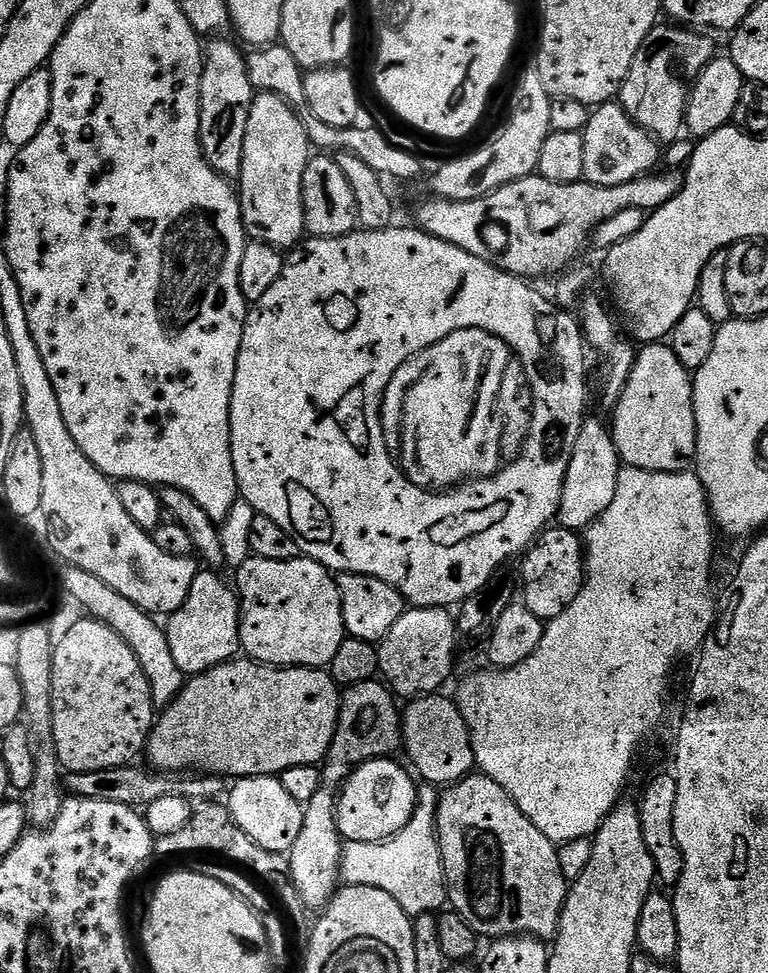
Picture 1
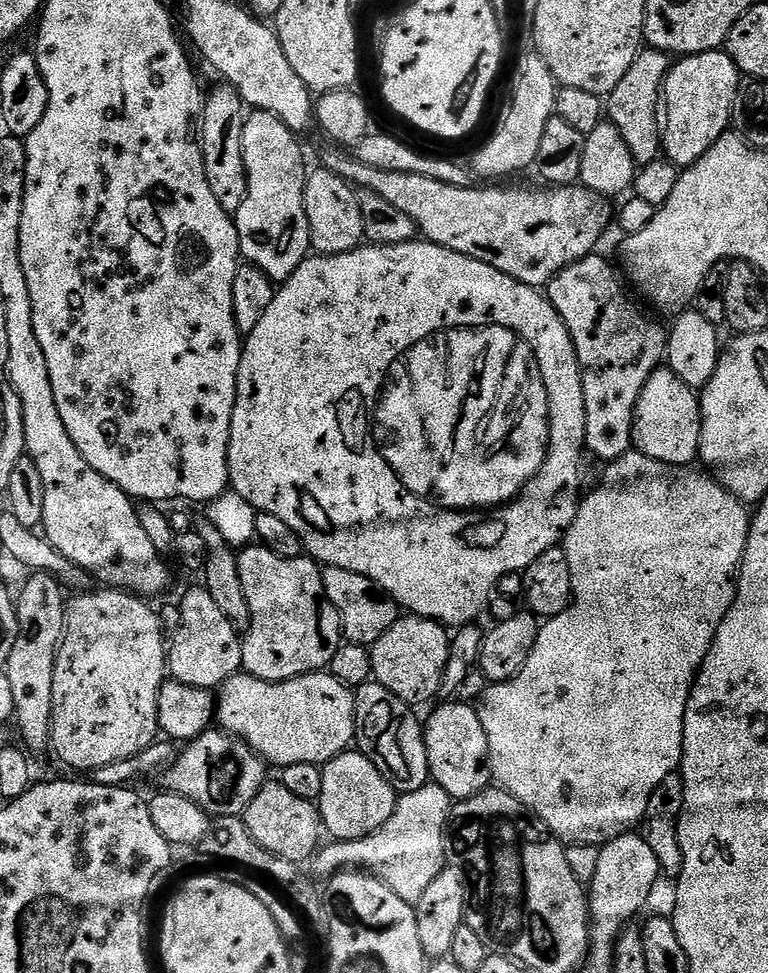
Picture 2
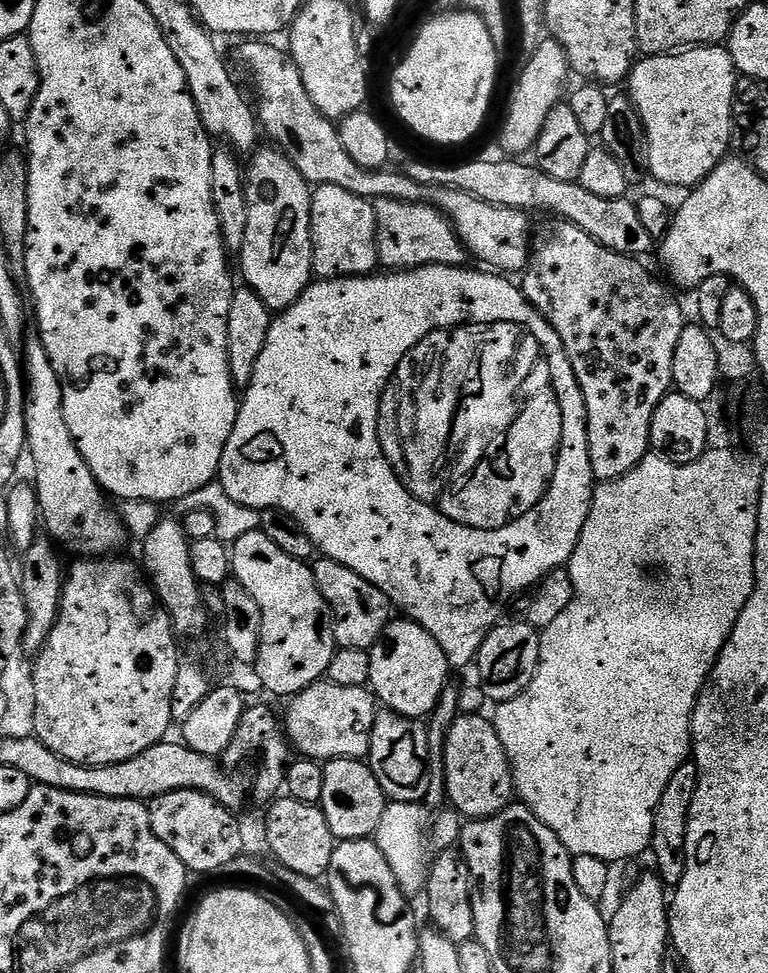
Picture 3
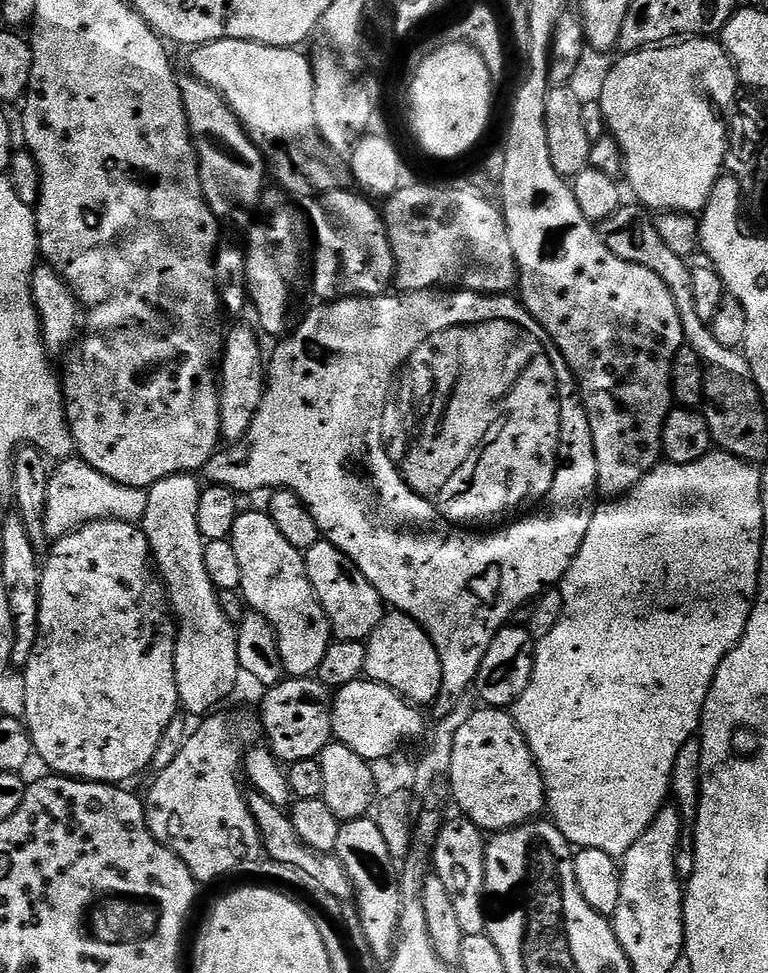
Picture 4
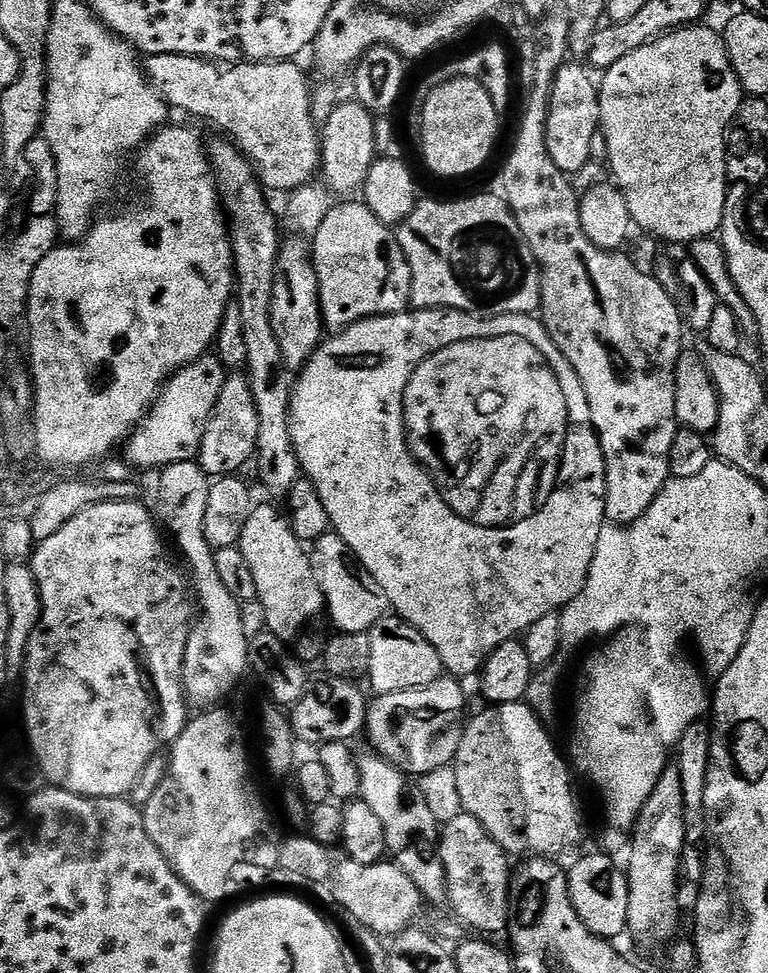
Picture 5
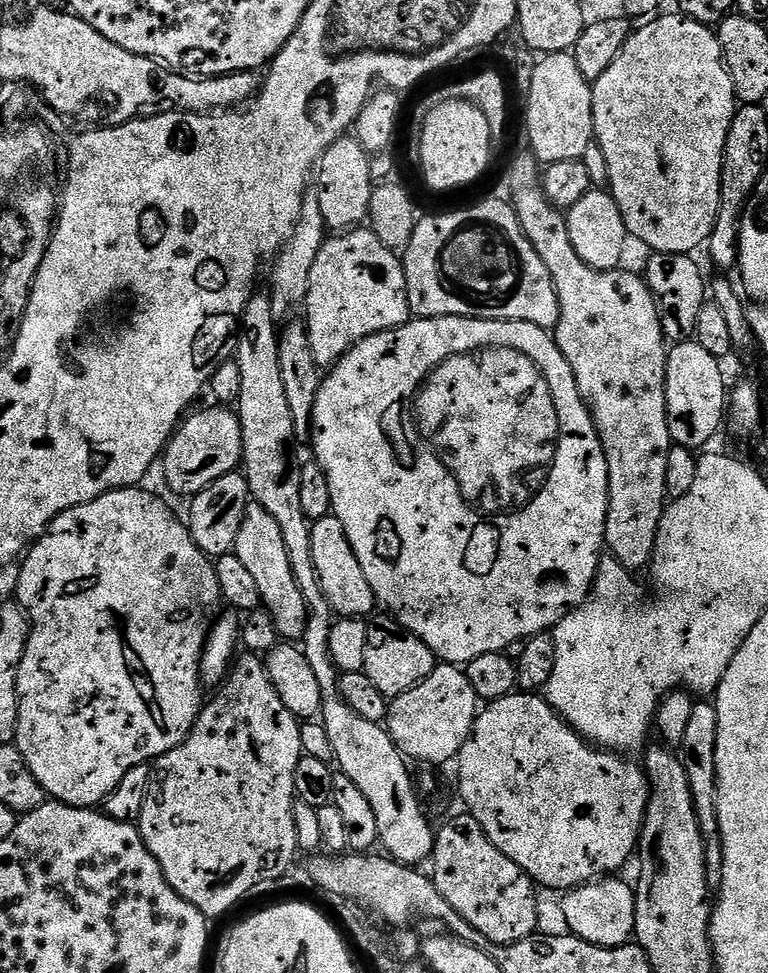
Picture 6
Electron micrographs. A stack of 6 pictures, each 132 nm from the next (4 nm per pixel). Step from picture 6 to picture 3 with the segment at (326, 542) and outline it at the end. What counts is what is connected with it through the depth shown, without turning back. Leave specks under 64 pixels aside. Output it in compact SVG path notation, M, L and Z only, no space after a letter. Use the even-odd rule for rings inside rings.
M320 558L311 565L314 582L318 582L318 590L324 599L327 615L330 617L332 638L336 648L353 648L354 650L371 650L383 634L388 621L393 619L392 603L362 574L354 574L350 566L342 566L342 562L334 562Z

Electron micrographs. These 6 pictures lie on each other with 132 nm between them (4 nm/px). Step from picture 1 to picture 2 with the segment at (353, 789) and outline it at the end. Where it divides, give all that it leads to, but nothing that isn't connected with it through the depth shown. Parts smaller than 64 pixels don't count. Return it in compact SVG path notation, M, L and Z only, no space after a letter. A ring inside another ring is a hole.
M359 750L341 752L339 756L335 756L333 760L323 765L323 769L322 794L318 801L320 823L323 831L327 835L328 832L332 835L329 837L333 841L366 838L366 834L374 834L374 830L378 830L378 826L382 826L382 822L386 822L386 818L394 814L398 794L392 789L390 782L386 782L386 778L378 770L378 766L374 766L369 756L362 755Z

